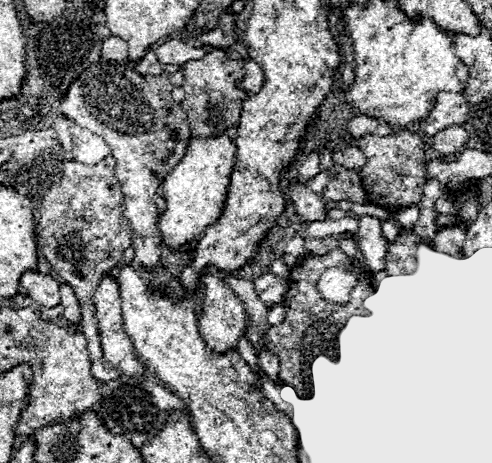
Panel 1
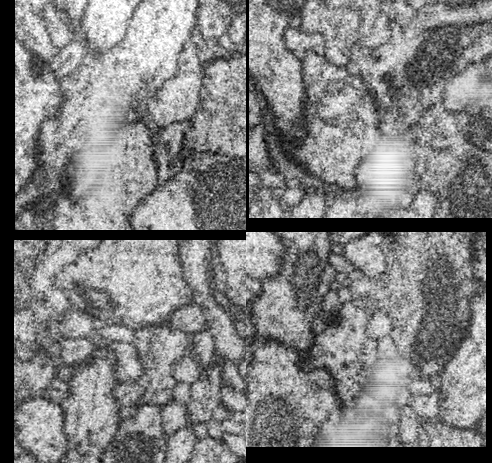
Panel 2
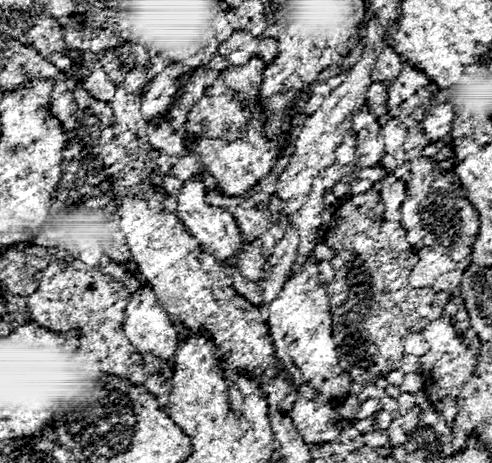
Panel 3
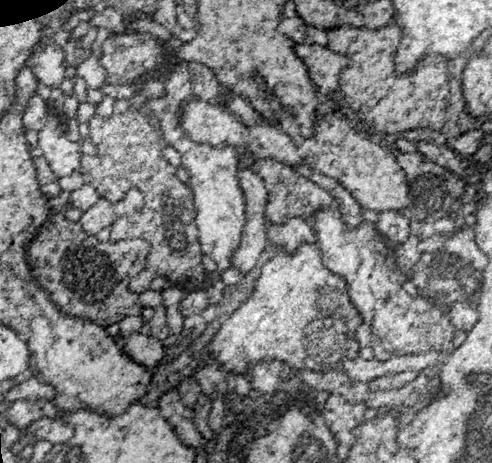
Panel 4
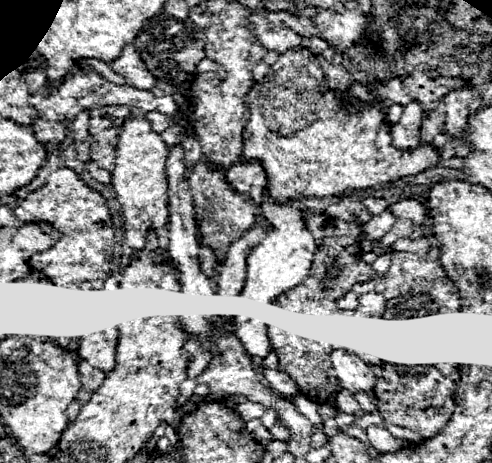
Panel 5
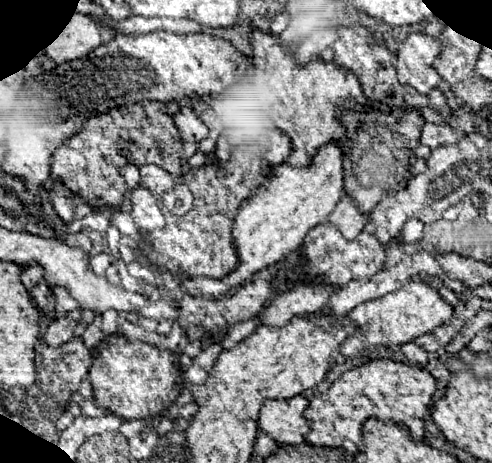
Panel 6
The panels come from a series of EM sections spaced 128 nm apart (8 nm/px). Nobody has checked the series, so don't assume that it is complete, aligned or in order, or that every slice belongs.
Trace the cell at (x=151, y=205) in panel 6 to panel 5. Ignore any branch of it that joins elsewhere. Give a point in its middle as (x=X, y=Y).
(x=352, y=373)

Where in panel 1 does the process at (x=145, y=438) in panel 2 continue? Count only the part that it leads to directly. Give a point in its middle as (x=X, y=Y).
(x=409, y=263)

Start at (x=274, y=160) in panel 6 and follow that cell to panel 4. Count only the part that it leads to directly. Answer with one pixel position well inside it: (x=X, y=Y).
(x=191, y=302)

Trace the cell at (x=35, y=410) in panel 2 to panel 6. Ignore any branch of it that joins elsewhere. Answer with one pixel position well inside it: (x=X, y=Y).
(x=69, y=36)

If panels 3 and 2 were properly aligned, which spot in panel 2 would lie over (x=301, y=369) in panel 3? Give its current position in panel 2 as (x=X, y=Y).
(x=26, y=141)

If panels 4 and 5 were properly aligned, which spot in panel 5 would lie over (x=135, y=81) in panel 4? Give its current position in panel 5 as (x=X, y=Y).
(x=241, y=440)

